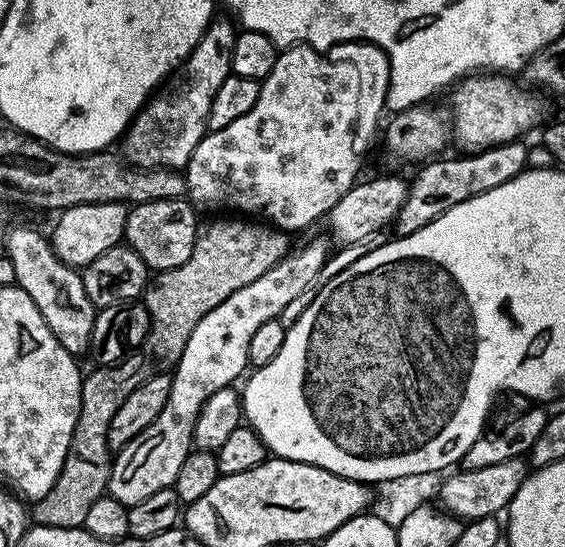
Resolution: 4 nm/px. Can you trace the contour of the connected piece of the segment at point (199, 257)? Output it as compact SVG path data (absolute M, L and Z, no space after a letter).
M253 218L210 220L213 220L210 224L202 223L198 227L191 258L187 258L183 266L158 272L150 279L143 293L149 311L149 333L141 347L116 364L94 367L94 372L82 379L81 409L63 470L59 470L59 478L55 478L55 486L51 486L49 493L32 505L33 524L64 528L84 525L92 504L106 495L109 486L115 456L107 442L107 430L111 430L115 410L127 402L127 394L134 392L150 376L160 373L164 364L176 366L179 358L183 358L183 346L187 346L191 330L199 326L199 321L207 318L219 302L227 302L235 290L243 290L243 286L255 282L255 278L263 278L263 274L290 251L290 237L268 223Z

